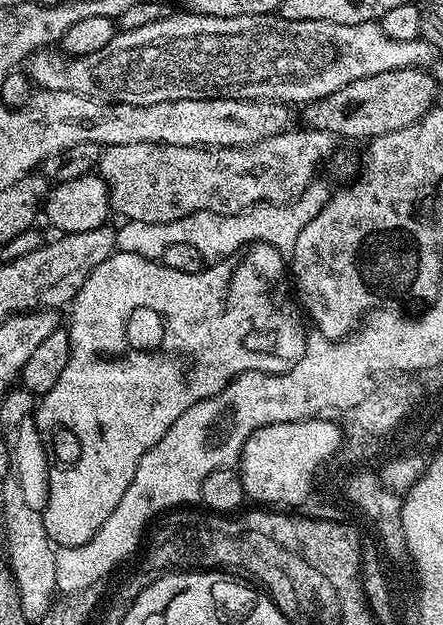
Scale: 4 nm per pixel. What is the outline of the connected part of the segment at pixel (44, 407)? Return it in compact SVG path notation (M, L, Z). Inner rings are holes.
M260 240L247 244L235 256L226 256L222 260L209 263L198 273L184 273L182 270L168 268L160 260L147 260L138 254L117 250L88 275L82 290L78 290L70 305L72 321L66 324L70 338L70 354L66 370L62 370L62 378L54 382L54 387L45 396L39 397L35 407L37 432L41 435L48 455L48 497L42 505L42 511L46 534L53 545L77 548L90 542L90 538L98 534L102 522L106 522L106 518L114 514L114 506L122 502L122 494L126 494L126 486L130 486L134 470L138 470L138 462L142 462L144 455L154 445L162 442L166 430L170 430L170 426L174 426L174 422L178 422L178 418L182 418L182 414L186 414L190 406L218 394L235 376L241 376L244 372L288 372L300 361L306 339L305 321L297 301L288 300L288 292L290 296L290 272L286 267L285 253Z

